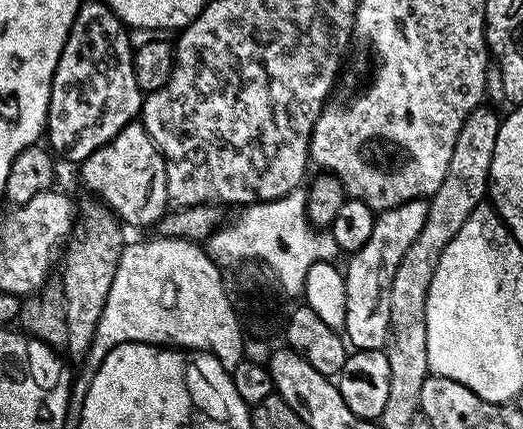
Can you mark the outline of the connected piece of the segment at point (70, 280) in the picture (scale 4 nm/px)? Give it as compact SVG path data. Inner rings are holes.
M96 203L86 204L84 211L82 207L84 224L81 227L79 224L78 227L80 239L73 238L62 255L62 267L64 263L62 290L66 309L66 341L63 350L68 351L69 360L76 359L75 361L83 361L87 350L90 349L91 341L95 339L95 329L99 317L102 316L103 306L106 305L115 270L118 269L121 250L126 243L126 238L124 239L123 233L120 232L122 230L120 220L107 207Z

